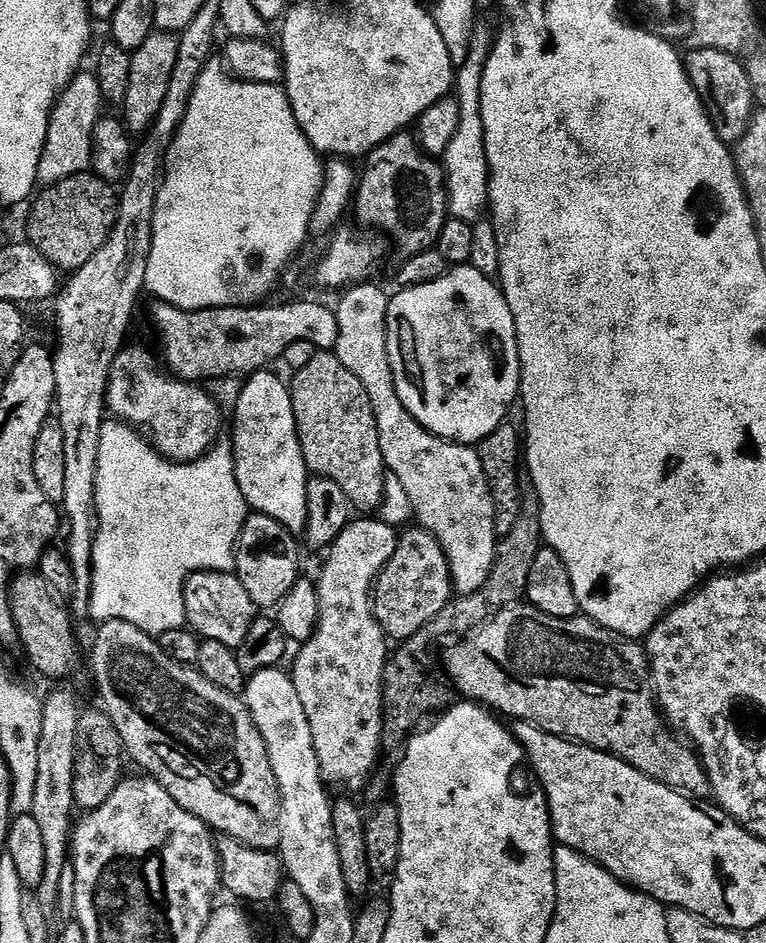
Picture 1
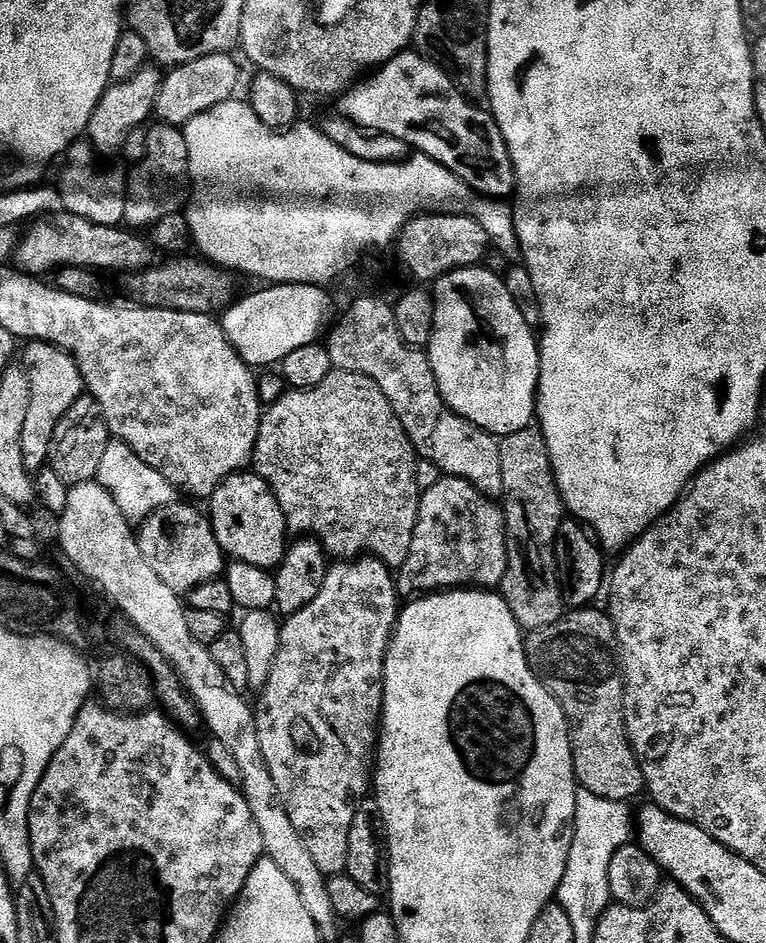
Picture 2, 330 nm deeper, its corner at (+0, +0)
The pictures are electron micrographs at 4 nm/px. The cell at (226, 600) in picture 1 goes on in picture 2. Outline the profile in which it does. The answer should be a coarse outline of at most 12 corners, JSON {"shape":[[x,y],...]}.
{"shape":[[177,502],[139,525],[150,570],[178,594],[225,575],[212,521]]}

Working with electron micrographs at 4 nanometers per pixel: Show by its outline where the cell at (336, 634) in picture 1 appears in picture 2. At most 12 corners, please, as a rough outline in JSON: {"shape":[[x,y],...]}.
{"shape":[[331,565],[255,701],[276,793],[325,878],[348,866],[398,593]]}

